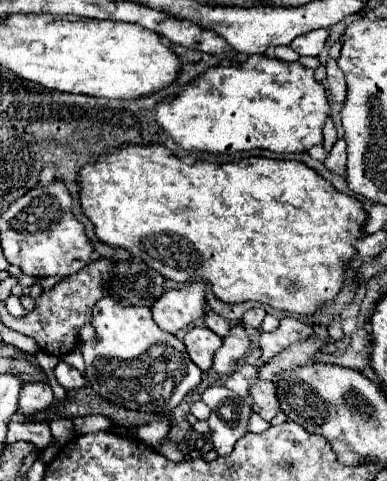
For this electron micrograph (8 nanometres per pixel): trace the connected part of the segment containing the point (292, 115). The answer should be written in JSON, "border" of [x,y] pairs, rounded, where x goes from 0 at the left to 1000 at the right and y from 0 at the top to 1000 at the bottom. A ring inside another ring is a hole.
{"border":[[[687,114],[646,119],[612,135],[558,135],[532,143],[470,189],[403,218],[403,256],[475,314],[501,318],[620,318],[646,310],[693,310],[708,318],[775,318],[832,297],[832,260],[853,239],[842,185],[811,164],[811,148],[775,131],[739,131]]]}

